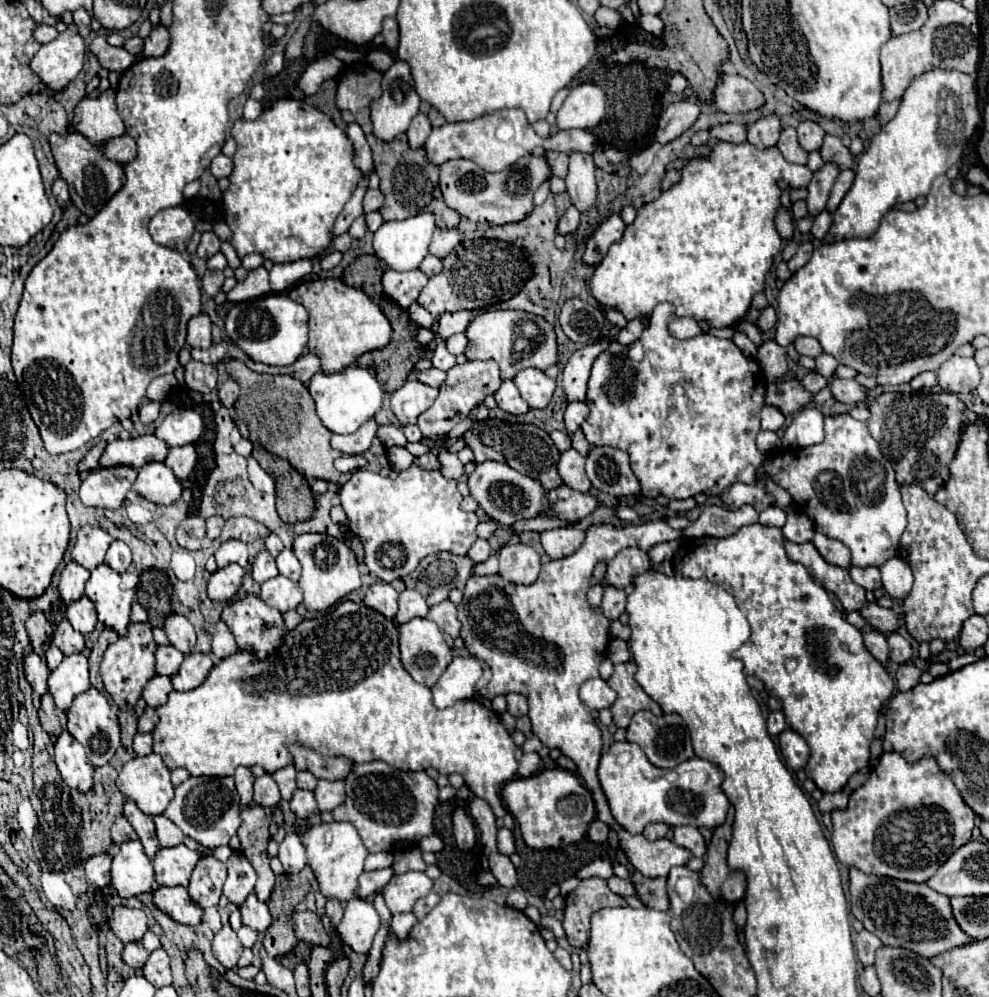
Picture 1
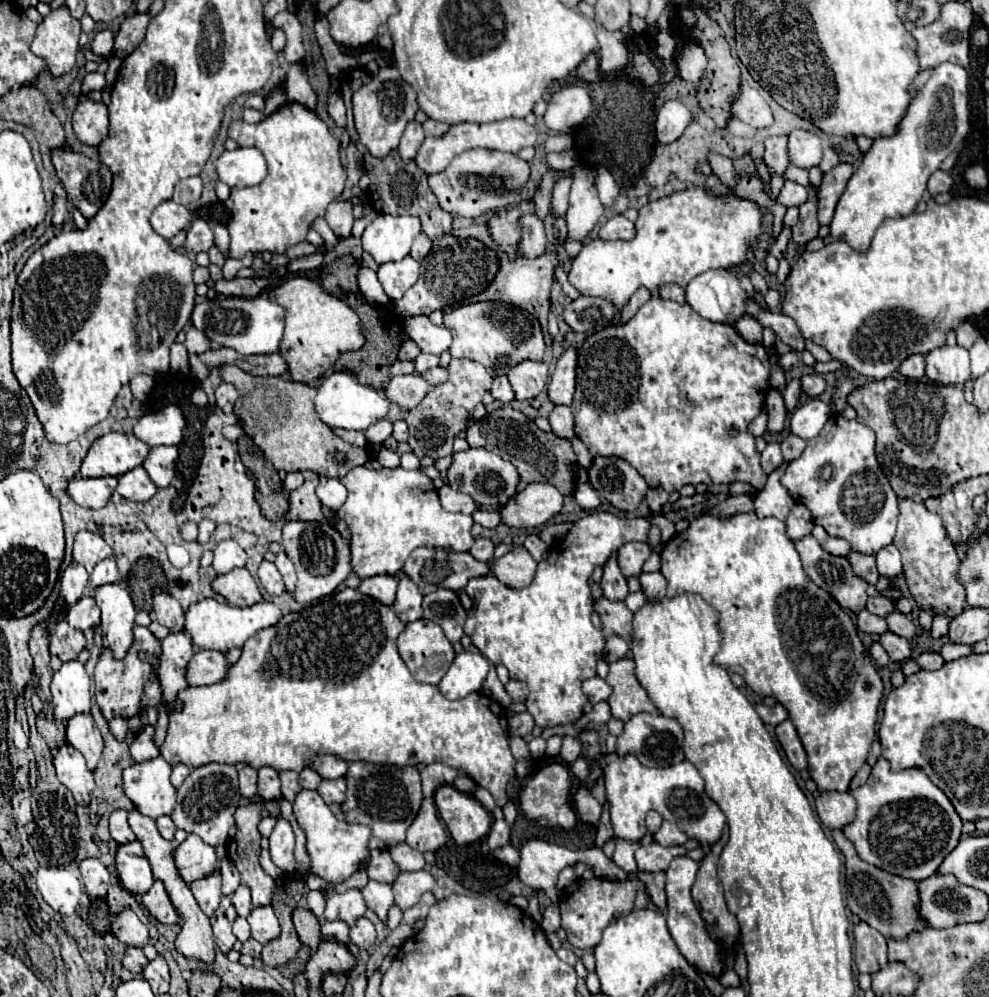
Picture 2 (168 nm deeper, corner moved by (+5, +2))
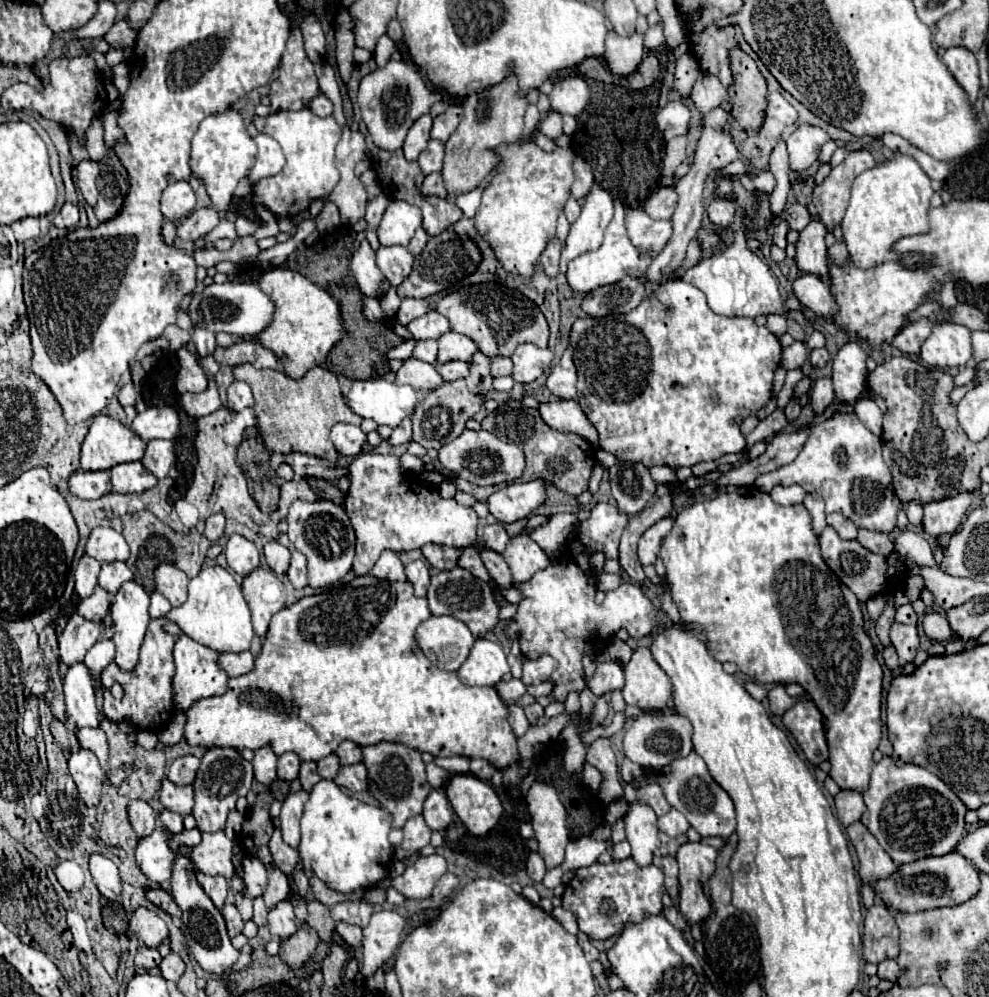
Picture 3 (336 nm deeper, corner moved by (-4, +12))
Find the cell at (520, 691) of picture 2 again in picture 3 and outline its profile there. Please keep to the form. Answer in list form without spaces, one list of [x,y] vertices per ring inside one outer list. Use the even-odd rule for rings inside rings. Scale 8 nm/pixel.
[[[542,655],[538,659],[526,659],[522,663],[522,669],[524,669],[522,681],[526,685],[540,685],[542,681],[546,681],[554,673],[556,665],[558,663],[550,655]]]

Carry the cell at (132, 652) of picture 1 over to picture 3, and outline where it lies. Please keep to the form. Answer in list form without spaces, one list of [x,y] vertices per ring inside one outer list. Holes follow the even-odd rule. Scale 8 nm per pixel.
[[[166,617],[152,619],[140,649],[140,663],[132,673],[120,671],[116,663],[110,663],[108,669],[102,673],[102,685],[104,685],[104,713],[114,723],[130,723],[136,731],[152,731],[160,733],[170,723],[170,717],[174,713],[174,693],[172,693],[172,675],[174,675],[174,659],[172,649],[176,639],[180,637],[180,629],[176,623],[172,623]],[[118,683],[122,687],[122,697],[116,699],[112,695],[112,685]]]

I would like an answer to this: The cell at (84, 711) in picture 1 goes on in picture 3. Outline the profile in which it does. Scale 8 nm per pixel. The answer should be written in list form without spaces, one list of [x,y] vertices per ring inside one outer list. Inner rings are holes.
[[[86,727],[86,729],[80,729],[76,733],[76,737],[78,737],[78,741],[80,741],[80,745],[84,749],[92,751],[98,757],[102,769],[106,769],[106,763],[108,763],[108,741],[106,741],[104,731],[100,727],[96,727],[96,729]]]

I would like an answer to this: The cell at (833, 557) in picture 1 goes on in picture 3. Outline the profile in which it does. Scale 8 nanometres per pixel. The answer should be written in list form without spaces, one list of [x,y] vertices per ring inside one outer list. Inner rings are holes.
[[[830,513],[828,515],[828,525],[832,525],[842,539],[856,539],[858,527],[850,519],[842,517],[840,513]]]

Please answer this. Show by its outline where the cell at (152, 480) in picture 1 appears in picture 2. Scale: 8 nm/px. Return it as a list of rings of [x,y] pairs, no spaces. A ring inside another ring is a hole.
[[[139,465],[119,477],[115,491],[129,501],[149,501],[157,493],[157,485],[149,479],[145,467]]]

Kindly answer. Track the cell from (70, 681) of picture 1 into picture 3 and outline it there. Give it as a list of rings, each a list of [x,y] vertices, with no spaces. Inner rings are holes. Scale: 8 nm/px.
[[[84,663],[72,665],[64,677],[64,695],[66,695],[66,729],[76,733],[82,727],[98,727],[98,707],[90,681],[90,673]]]

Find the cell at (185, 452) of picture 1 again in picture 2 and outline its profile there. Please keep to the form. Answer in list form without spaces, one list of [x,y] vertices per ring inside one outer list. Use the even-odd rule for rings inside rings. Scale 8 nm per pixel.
[[[153,447],[143,461],[149,477],[157,487],[169,487],[175,475],[175,463],[179,459],[179,447]]]

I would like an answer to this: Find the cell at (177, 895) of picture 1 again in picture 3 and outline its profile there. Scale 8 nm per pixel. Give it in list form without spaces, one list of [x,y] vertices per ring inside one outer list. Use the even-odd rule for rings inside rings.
[[[162,887],[160,889],[148,889],[146,891],[146,899],[150,903],[154,903],[156,907],[160,907],[162,911],[166,911],[168,915],[172,915],[172,917],[180,917],[182,915],[182,911],[178,909],[174,897],[166,889],[162,889]]]

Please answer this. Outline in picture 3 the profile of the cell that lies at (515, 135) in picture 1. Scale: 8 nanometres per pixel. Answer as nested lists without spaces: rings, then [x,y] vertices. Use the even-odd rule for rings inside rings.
[[[428,141],[428,153],[420,153],[418,165],[424,175],[430,175],[434,171],[442,171],[442,159],[444,159],[444,143],[440,141]]]

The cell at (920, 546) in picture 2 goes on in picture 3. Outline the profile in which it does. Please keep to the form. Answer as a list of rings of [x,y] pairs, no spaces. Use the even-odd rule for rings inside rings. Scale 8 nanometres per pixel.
[[[910,501],[910,503],[904,505],[904,511],[906,511],[906,515],[908,515],[910,525],[914,525],[914,527],[920,527],[920,525],[922,525],[922,505]]]

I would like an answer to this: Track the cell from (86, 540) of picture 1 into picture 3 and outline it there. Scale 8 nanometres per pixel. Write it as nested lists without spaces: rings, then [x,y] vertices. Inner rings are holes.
[[[96,527],[86,543],[86,553],[100,563],[112,563],[112,561],[128,561],[130,549],[124,541],[122,533],[114,531],[112,527]]]

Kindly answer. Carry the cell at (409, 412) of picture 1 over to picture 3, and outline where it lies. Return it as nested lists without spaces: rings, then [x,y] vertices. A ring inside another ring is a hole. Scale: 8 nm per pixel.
[[[410,357],[402,363],[400,371],[396,373],[396,383],[398,385],[412,385],[416,391],[420,389],[436,389],[444,383],[444,379],[440,377],[440,373],[436,371],[434,365],[426,363],[426,361],[418,361],[416,357]]]

